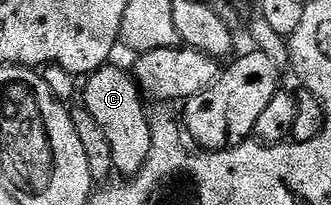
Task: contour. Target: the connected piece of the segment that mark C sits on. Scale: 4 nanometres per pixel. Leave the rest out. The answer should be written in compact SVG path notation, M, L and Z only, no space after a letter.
M108 65L86 76L81 87L81 99L87 106L93 122L99 126L103 139L107 142L107 151L111 154L111 163L120 171L120 176L133 177L149 161L153 145L151 119L147 107L139 100L141 88L130 70L122 71L119 67Z

